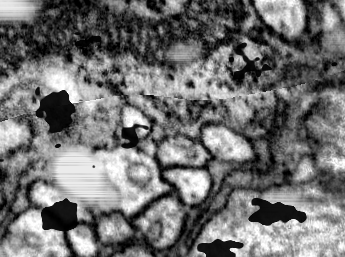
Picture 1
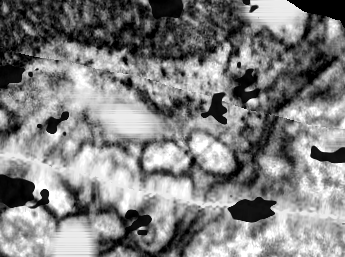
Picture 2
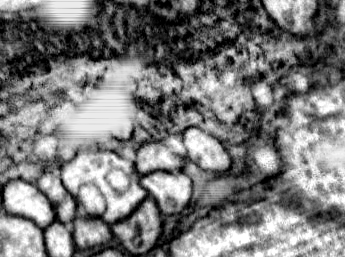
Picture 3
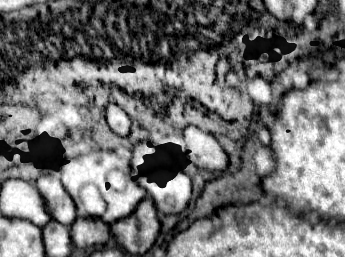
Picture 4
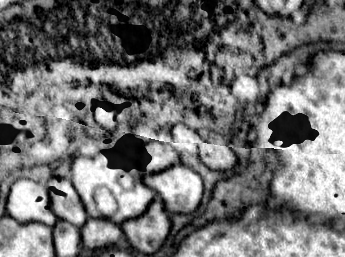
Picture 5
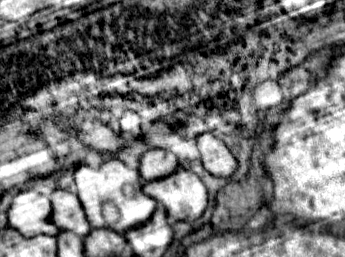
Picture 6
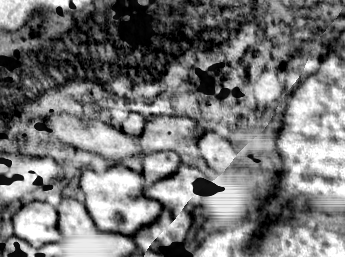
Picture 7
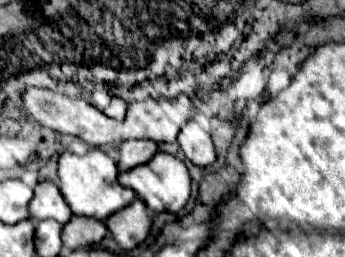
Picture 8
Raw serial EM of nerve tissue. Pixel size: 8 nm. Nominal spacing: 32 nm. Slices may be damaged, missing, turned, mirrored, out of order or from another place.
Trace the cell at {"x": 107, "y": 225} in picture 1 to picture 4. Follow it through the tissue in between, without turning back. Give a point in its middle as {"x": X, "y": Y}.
{"x": 89, "y": 232}

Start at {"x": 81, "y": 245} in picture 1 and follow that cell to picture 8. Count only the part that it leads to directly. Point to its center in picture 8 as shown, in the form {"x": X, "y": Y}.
{"x": 48, "y": 241}

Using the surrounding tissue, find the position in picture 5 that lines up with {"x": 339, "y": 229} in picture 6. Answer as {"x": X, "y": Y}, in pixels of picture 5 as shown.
{"x": 334, "y": 224}

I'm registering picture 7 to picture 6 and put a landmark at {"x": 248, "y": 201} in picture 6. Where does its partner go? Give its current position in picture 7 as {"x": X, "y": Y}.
{"x": 267, "y": 182}

